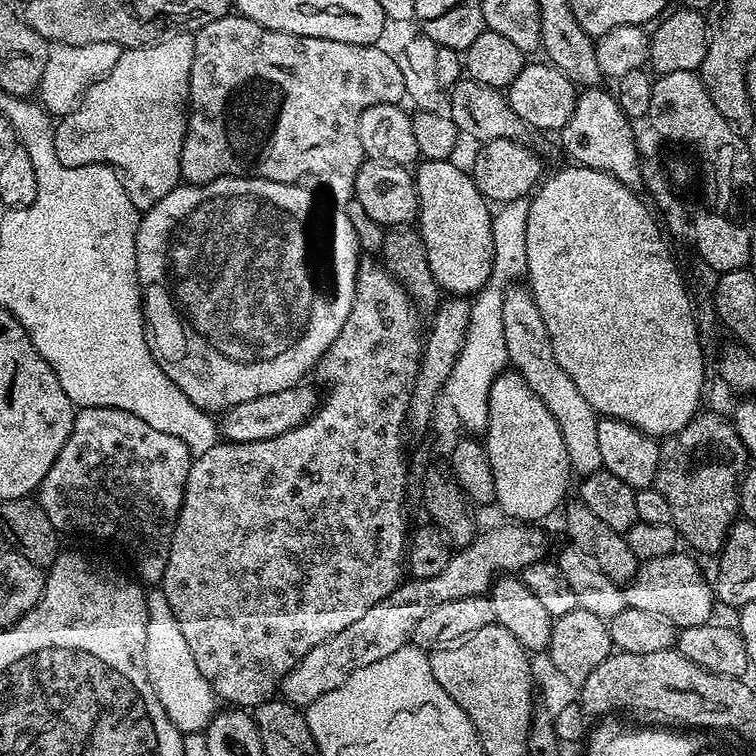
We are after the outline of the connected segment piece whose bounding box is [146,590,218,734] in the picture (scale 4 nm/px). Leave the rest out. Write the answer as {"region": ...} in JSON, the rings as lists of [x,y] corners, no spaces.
{"region":[[[149,591],[146,599],[148,602],[146,670],[150,674],[150,682],[170,722],[174,722],[178,731],[182,734],[204,732],[218,711],[218,697],[212,691],[210,682],[202,678],[202,670],[198,670],[198,662],[194,662],[190,646],[186,646],[186,637],[182,635],[182,629],[178,627],[178,618],[174,618],[174,610],[170,610],[170,602],[166,602],[163,591]]]}

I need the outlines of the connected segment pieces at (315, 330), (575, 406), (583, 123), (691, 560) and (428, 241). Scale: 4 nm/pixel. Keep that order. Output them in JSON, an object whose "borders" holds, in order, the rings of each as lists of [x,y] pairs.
{"borders":[[[[220,176],[218,179],[211,180],[205,184],[181,183],[174,190],[170,190],[170,194],[166,194],[166,198],[162,198],[162,202],[158,202],[153,208],[147,209],[141,215],[138,234],[136,235],[136,277],[140,279],[142,289],[142,307],[146,321],[148,344],[152,347],[155,358],[162,366],[162,370],[170,378],[170,382],[174,382],[174,386],[178,386],[178,390],[182,390],[182,394],[186,394],[186,398],[190,398],[190,402],[194,402],[194,406],[198,406],[203,412],[223,414],[229,408],[238,406],[238,402],[250,402],[250,398],[262,398],[262,394],[274,394],[278,390],[295,388],[297,384],[307,377],[304,376],[307,372],[311,373],[315,369],[318,361],[326,354],[326,350],[330,350],[334,338],[338,338],[338,330],[342,330],[342,322],[346,322],[346,318],[350,318],[350,306],[356,297],[356,275],[360,269],[362,249],[358,238],[354,234],[354,226],[350,226],[350,218],[347,211],[336,210],[340,212],[331,212],[328,208],[319,208],[316,205],[315,198],[312,196],[315,195],[309,189],[297,184],[270,182],[266,178],[258,178],[257,176]]],[[[513,287],[502,306],[502,326],[506,334],[508,364],[520,373],[521,378],[546,402],[546,410],[554,414],[562,432],[562,442],[566,442],[566,454],[576,474],[601,471],[601,452],[598,450],[598,413],[592,409],[590,402],[582,398],[578,386],[570,382],[570,374],[558,366],[554,358],[554,346],[550,342],[550,330],[542,322],[542,314],[532,301],[531,291],[527,287]]],[[[603,87],[583,89],[576,97],[576,109],[574,114],[570,114],[570,122],[559,129],[558,136],[579,167],[604,172],[627,188],[639,189],[642,157],[636,136],[632,133],[633,121],[621,110],[617,97],[611,91],[604,91]]],[[[677,550],[653,560],[645,560],[636,569],[636,576],[624,588],[624,602],[634,610],[659,613],[668,618],[677,629],[702,626],[713,619],[714,588],[696,565],[697,557],[687,551]]],[[[429,160],[421,163],[415,169],[414,179],[416,193],[420,198],[418,231],[425,243],[426,258],[429,259],[430,272],[436,279],[437,286],[452,298],[475,297],[476,293],[486,286],[494,262],[494,212],[489,201],[484,199],[471,175],[465,169],[463,172],[452,160]]]]}

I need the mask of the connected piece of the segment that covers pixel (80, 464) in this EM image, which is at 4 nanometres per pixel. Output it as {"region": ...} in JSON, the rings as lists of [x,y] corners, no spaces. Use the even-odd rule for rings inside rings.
{"region":[[[82,408],[76,413],[70,438],[66,438],[46,478],[42,478],[38,503],[57,532],[89,536],[92,540],[101,540],[117,548],[137,572],[135,575],[141,585],[156,586],[166,574],[170,542],[184,501],[184,487],[193,459],[187,446],[174,438],[174,434],[162,434],[162,430],[146,426],[146,422],[134,414],[117,408]]]}

